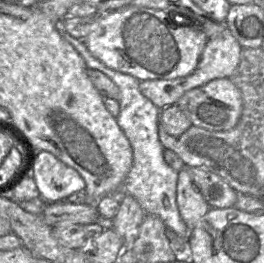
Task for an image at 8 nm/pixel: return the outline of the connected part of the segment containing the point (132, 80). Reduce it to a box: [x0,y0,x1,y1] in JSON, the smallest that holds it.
[57,23,190,238]

